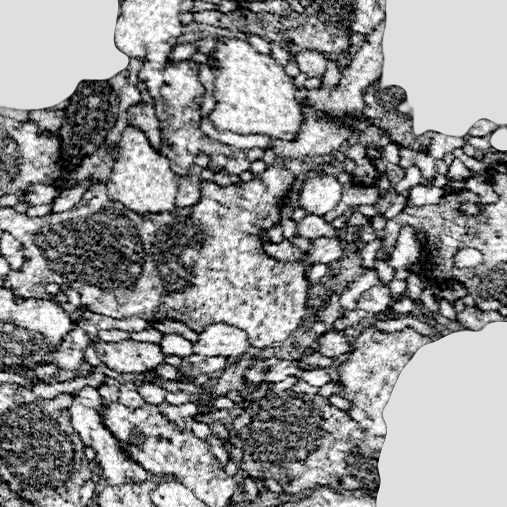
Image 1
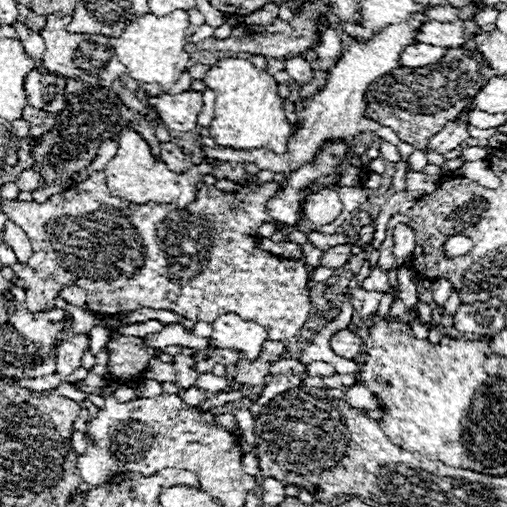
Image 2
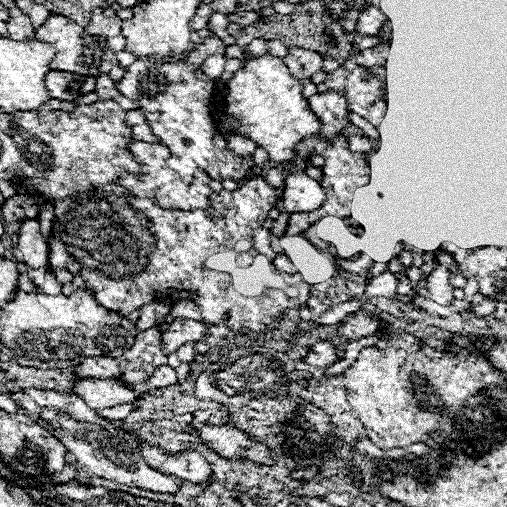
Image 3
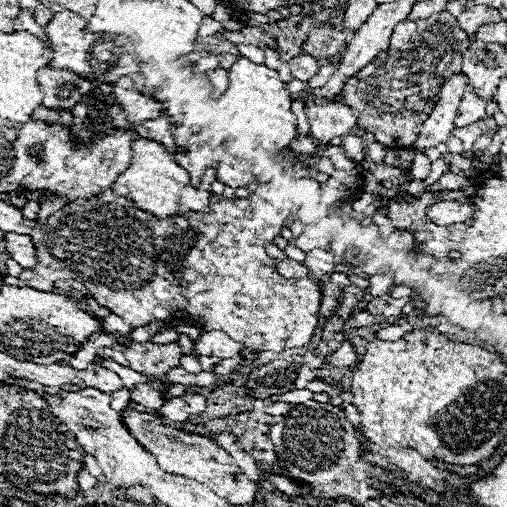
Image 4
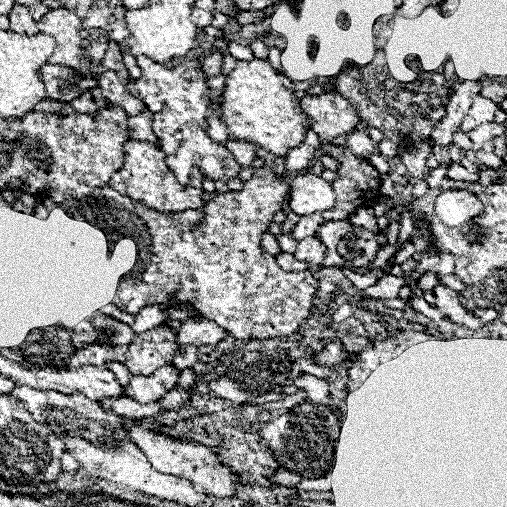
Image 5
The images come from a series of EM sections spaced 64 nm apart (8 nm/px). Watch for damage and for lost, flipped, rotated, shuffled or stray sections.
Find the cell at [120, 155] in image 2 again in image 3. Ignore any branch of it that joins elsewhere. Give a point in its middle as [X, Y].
[160, 183]

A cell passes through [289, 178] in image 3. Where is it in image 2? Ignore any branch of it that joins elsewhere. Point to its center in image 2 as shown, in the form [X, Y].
[323, 208]

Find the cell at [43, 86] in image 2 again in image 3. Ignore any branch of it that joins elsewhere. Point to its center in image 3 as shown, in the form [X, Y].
[65, 86]

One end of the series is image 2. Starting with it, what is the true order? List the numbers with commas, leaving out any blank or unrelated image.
2, 1, 4, 5, 3

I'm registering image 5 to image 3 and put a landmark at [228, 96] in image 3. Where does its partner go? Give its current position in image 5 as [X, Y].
[229, 95]

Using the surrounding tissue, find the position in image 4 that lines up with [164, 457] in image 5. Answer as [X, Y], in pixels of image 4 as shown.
[173, 458]

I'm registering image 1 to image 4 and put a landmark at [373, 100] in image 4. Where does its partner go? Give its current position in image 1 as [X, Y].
[388, 105]

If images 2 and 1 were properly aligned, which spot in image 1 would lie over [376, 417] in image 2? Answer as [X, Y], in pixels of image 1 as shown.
[357, 409]

